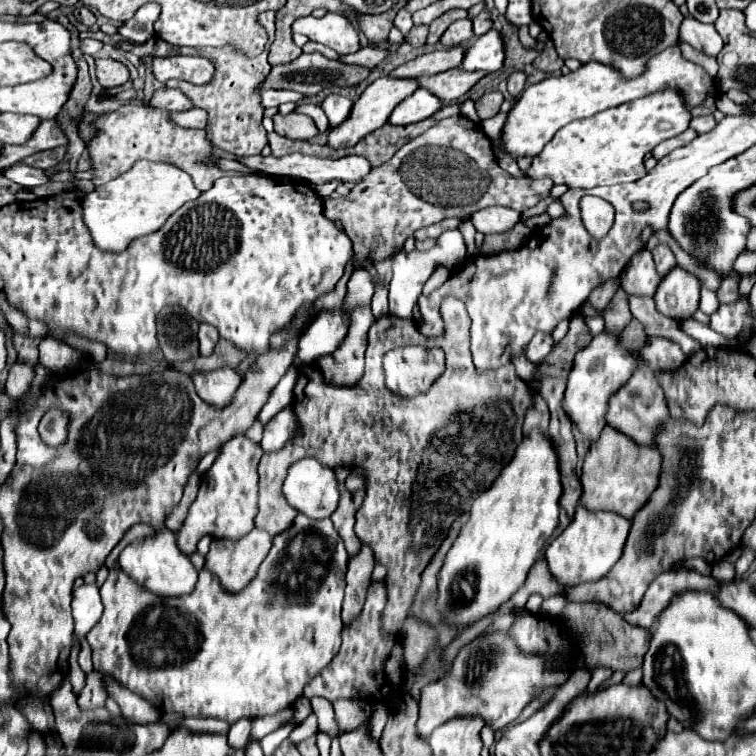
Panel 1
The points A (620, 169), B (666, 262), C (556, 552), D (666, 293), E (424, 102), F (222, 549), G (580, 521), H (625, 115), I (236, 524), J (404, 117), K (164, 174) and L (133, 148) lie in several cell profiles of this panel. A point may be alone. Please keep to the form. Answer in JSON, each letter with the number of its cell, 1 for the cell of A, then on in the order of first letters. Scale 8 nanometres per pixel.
{"A":1,"B":2,"C":3,"D":4,"E":5,"F":6,"G":3,"H":1,"I":7,"J":5,"K":8,"L":9}

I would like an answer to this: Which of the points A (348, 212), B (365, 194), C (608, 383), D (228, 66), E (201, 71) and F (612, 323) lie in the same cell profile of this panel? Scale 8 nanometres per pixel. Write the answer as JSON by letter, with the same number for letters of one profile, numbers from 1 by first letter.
{"A":1,"B":1,"C":2,"D":3,"E":4,"F":5}

